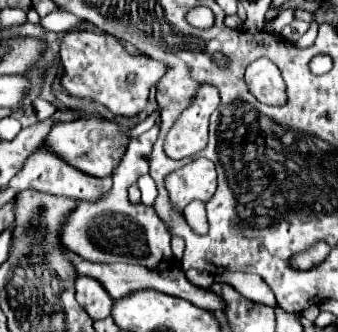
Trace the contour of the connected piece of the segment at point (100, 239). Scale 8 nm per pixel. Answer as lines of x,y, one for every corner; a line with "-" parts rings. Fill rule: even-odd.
159,125
151,127
147,133
133,139
127,147
123,163
115,169
113,189
109,191
109,195
105,195
99,203
79,203
77,209
67,217
61,231
61,239
65,247
69,247
81,259
91,263
115,263
115,261
139,263
143,267
157,271
171,267
173,253
171,253
169,229
151,207
145,207
143,203
133,205
127,199
129,185
137,183
137,177
147,171
145,159
149,159
157,135
159,135

